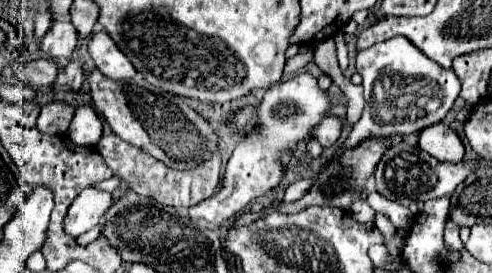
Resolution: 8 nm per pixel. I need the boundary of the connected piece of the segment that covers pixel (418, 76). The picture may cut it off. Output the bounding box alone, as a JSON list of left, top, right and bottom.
[342,37,460,149]

